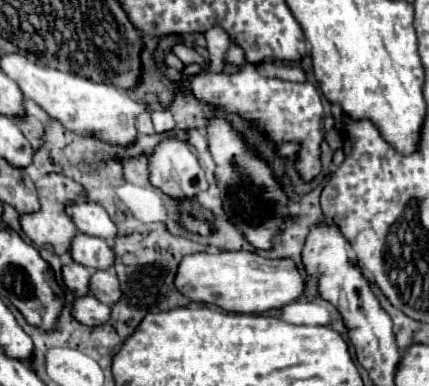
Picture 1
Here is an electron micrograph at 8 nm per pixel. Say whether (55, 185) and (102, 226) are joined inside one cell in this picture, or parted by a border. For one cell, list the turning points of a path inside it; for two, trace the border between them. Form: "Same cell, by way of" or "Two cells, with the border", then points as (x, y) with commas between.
Two cells, with the border (78, 231), (71, 217), (68, 217), (64, 211), (64, 207), (76, 199), (83, 198)

